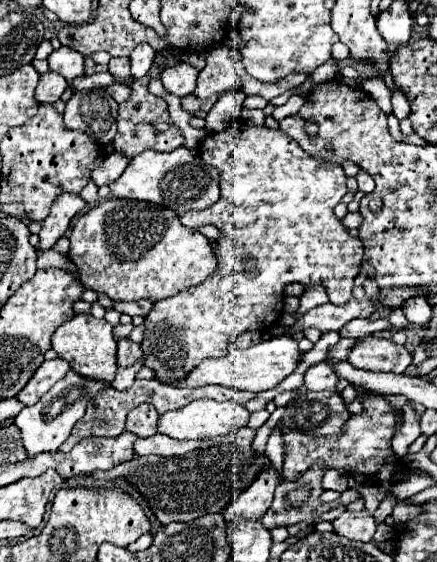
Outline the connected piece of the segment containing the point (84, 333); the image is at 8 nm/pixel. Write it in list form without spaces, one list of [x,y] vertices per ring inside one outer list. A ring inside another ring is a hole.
[[[75,314],[69,322],[63,322],[55,330],[51,344],[57,356],[67,360],[75,372],[87,378],[113,382],[117,372],[117,340],[113,336],[113,326],[105,318],[95,318],[91,314]]]

